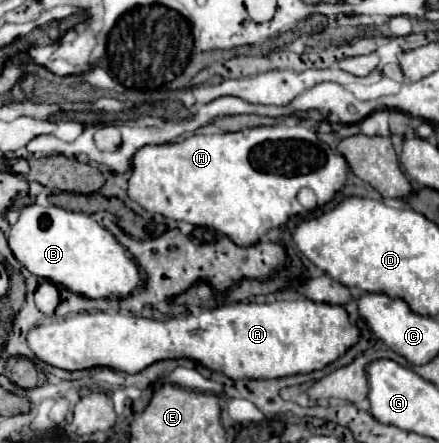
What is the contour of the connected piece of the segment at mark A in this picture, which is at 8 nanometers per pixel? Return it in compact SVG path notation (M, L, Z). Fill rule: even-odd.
M296 299L296 301L274 301L274 303L224 301L217 306L221 307L206 309L200 315L188 315L186 319L170 317L166 321L156 321L146 317L136 319L120 313L110 315L104 311L78 313L62 321L52 321L48 325L34 327L28 333L28 345L40 361L66 371L110 367L124 373L140 373L148 365L162 359L192 359L212 371L224 373L230 379L278 379L286 375L324 369L328 363L336 361L348 347L352 347L360 339L358 327L348 321L348 313L340 305ZM192 329L196 329L194 335L190 333Z

